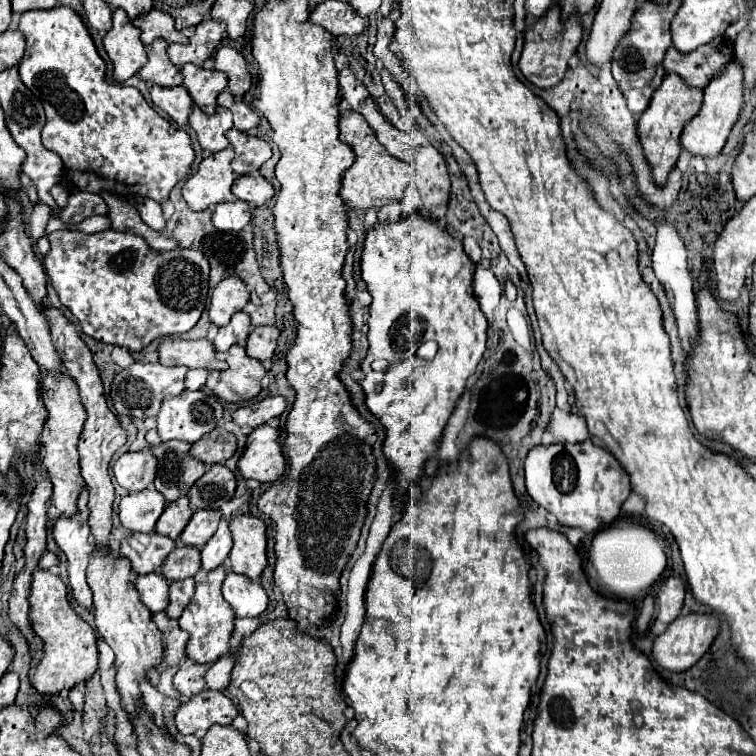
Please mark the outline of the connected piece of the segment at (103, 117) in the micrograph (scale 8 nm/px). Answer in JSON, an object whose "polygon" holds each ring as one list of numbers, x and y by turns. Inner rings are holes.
{"polygon":[[59,6,51,10,25,12,21,14,19,30,27,38,27,50,19,64,19,74,23,84,41,100,47,114,47,122,41,130,43,144,63,158,67,174,71,174,71,170,77,170,77,174,71,176,73,184,79,190,95,194,107,190,121,198,127,198,129,194,141,194,153,198,155,202,163,202,169,196,171,188,179,180,185,180,191,170,195,154,189,134,163,120,147,104,137,88,109,84,105,80,105,62,97,54,87,26,73,8]]}

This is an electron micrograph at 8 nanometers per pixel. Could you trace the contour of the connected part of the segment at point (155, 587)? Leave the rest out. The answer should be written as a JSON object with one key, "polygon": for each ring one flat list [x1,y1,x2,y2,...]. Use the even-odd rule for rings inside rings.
{"polygon":[[159,572,139,576,135,588,139,592,141,602,149,608,151,614,163,612,165,606,169,604,169,584]]}

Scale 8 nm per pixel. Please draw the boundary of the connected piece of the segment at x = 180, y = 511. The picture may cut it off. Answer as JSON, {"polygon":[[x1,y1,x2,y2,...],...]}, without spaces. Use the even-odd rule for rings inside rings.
{"polygon":[[183,496,179,500,175,500,173,504,167,504,165,514,161,514,159,522,157,522,157,532,167,536,167,538,175,538,183,532,183,528,187,526,189,518,191,518,191,508,189,508,189,498]]}

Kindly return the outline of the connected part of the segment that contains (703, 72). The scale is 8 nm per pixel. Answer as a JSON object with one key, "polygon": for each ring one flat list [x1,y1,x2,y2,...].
{"polygon":[[719,36,713,42,693,50,693,54,677,54,677,50,671,46,667,50,663,66,667,72,677,72,691,86,705,88,709,80,717,72,721,72,731,58,733,42,727,40,725,36]]}

